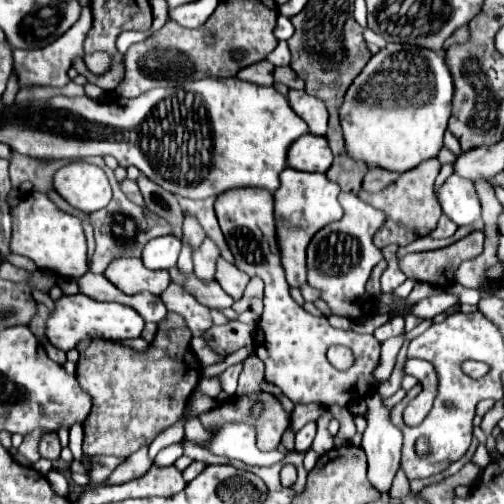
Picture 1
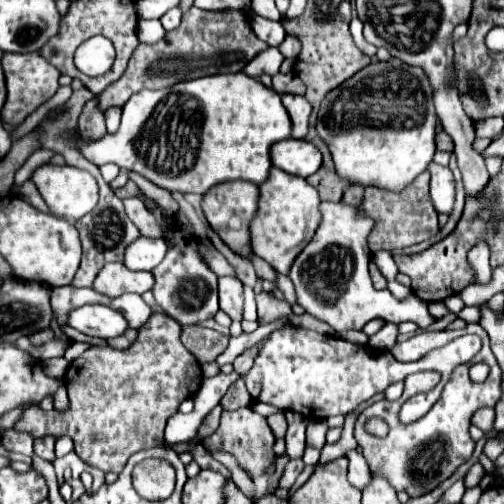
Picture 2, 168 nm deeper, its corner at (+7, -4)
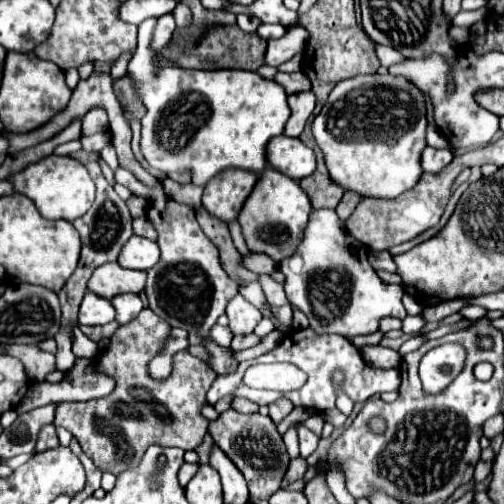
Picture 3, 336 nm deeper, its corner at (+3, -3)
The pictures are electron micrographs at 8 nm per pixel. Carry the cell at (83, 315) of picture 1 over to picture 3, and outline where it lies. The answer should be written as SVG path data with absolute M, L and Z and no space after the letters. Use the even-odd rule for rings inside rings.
M86 293L80 305L80 323L82 325L104 325L114 321L114 307L108 299L98 297L94 293Z

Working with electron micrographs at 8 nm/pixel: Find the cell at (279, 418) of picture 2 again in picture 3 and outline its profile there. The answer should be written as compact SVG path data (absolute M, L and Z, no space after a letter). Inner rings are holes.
M278 399L278 401L274 401L274 403L270 403L268 405L268 409L270 409L270 417L272 417L272 421L274 423L280 423L290 411L292 411L292 403L288 403L288 399Z

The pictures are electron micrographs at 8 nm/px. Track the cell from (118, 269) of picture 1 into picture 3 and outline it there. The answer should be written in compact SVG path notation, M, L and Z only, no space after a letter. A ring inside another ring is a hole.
M116 261L114 263L104 263L100 265L90 281L88 281L88 291L112 299L120 293L140 293L146 283L146 273L144 271L130 271L122 269Z

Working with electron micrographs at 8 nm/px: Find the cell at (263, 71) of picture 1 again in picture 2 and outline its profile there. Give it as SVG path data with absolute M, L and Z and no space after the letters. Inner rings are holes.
M266 48L264 52L260 52L252 62L246 64L246 68L242 70L246 76L250 78L260 78L262 74L274 76L280 70L284 56L280 54L278 48Z

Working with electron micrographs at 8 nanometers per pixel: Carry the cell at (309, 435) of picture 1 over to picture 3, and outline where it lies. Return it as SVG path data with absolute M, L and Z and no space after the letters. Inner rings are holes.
M298 427L298 435L300 435L300 455L306 459L316 449L320 437L306 427Z

